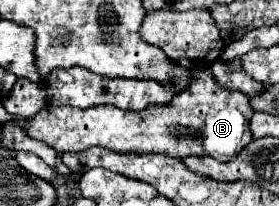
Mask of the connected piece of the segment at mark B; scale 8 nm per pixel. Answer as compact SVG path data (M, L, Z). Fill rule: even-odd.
M210 69L196 71L194 83L186 91L176 95L168 105L152 105L144 111L122 111L110 105L96 105L90 109L76 107L44 107L30 119L26 133L32 139L40 139L58 153L84 151L88 147L106 147L116 153L162 153L170 157L210 155L220 161L230 161L252 139L248 131L254 111L248 97L240 91L218 87Z

